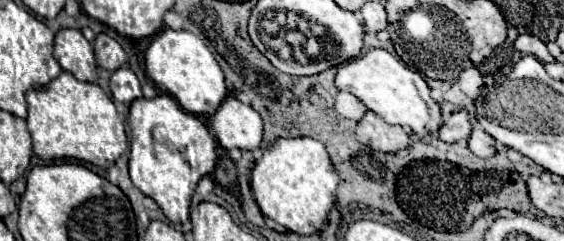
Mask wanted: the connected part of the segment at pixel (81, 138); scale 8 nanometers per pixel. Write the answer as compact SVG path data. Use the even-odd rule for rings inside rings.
M63 71L41 89L25 93L29 115L27 129L33 137L33 151L45 159L77 159L109 169L127 151L127 135L113 101L97 83L81 83Z

